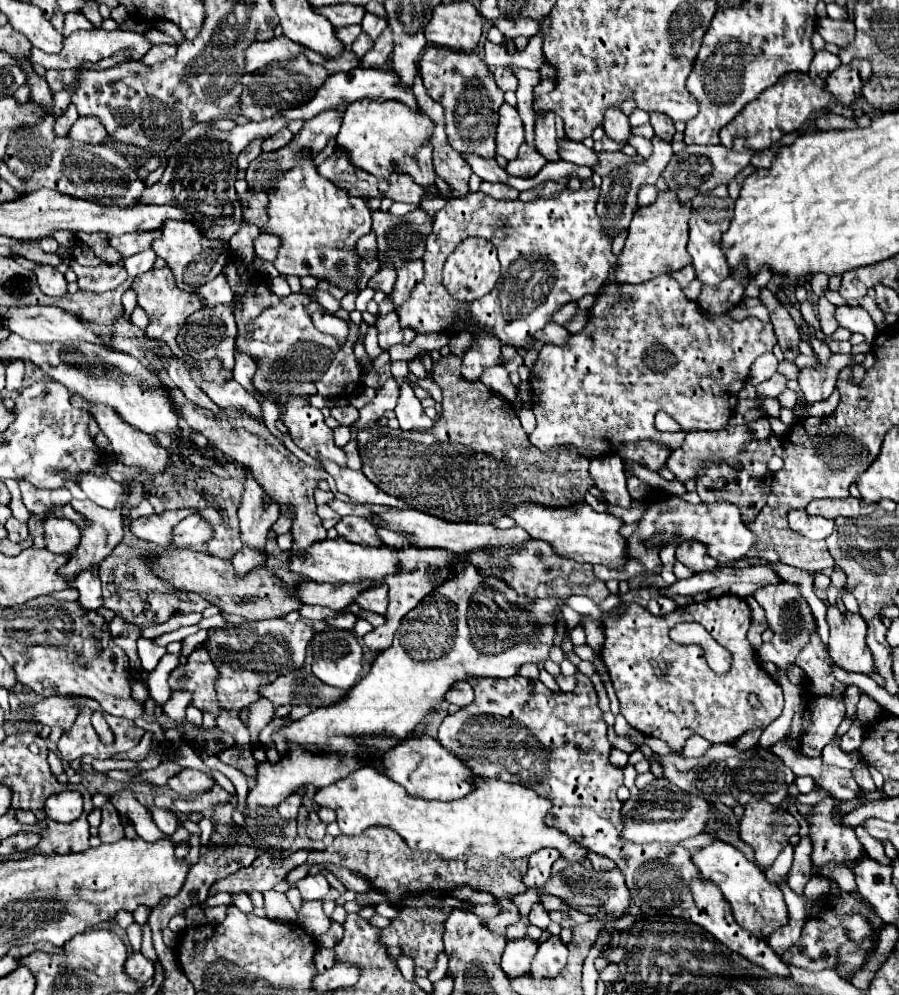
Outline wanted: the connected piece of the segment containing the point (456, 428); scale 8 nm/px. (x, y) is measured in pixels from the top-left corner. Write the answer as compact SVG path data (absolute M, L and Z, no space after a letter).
M449 354L449 356L441 356L439 362L435 364L433 368L433 382L441 388L443 392L443 414L441 418L437 420L437 426L429 428L429 430L391 430L387 426L379 426L375 424L373 428L367 428L367 430L361 430L357 434L357 444L359 444L359 452L361 452L361 460L363 460L363 474L373 482L377 484L381 490L389 492L391 496L397 496L397 498L403 498L405 502L409 502L413 508L417 508L419 512L425 512L425 514L431 514L431 516L437 516L437 518L443 518L443 520L449 520L449 522L477 522L477 524L489 524L489 522L495 522L499 520L501 516L507 514L509 508L513 506L519 506L519 504L541 504L541 506L553 506L553 508L567 508L567 506L573 506L573 504L581 504L585 502L585 494L591 486L595 486L591 474L589 474L589 460L577 452L567 452L567 454L541 454L539 450L533 450L533 446L529 446L529 440L527 440L527 434L525 430L521 428L519 424L519 418L511 406L511 402L507 402L505 398L493 394L483 382L465 382L465 378L461 378L461 372L459 372L459 366L461 366L461 358L455 356L455 354Z

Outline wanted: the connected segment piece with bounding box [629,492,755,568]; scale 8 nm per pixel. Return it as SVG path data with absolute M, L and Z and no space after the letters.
M657 492L649 498L647 504L647 512L643 516L643 520L639 522L639 528L629 536L629 556L631 558L639 558L645 568L653 568L657 566L659 560L659 550L647 550L643 546L643 542L647 538L651 538L655 532L665 532L663 534L663 542L669 542L673 538L673 534L679 534L683 540L699 540L703 544L709 546L709 554L719 562L719 564L729 564L733 560L745 558L745 552L749 552L753 548L755 536L747 530L747 526L741 522L741 514L737 510L737 506L729 504L729 502L713 502L709 506L705 504L687 504L681 498Z

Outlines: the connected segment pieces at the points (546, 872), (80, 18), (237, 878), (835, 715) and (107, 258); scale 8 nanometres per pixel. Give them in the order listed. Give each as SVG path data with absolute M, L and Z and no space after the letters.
M543 848L529 856L529 870L523 876L523 882L527 888L543 888L551 878L551 864L561 854L555 848Z
M80 11L68 12L65 14L65 36L69 36L76 30L89 30L93 28L94 26Z
M259 856L253 860L251 866L247 868L241 868L239 872L223 878L223 880L217 880L209 894L217 894L217 892L265 892L265 890L271 890L281 878L283 874L287 874L291 870L291 860L289 858L275 858L275 856Z
M813 634L811 642L801 650L801 654L797 656L795 664L799 668L805 670L807 674L807 686L809 686L809 710L813 714L811 718L811 728L809 732L801 738L801 752L805 756L821 756L821 750L825 744L829 744L833 738L835 738L835 732L837 732L837 726L841 724L843 720L843 714L845 714L845 706L841 702L841 696L843 696L843 690L845 690L845 684L837 682L833 672L831 672L831 658L825 650L825 646L821 644L819 636Z
M85 234L85 238L81 238L85 244L89 244L91 248L95 248L97 252L97 258L101 258L103 262L119 262L121 258L117 258L117 254L113 254L113 250L109 250L109 244L105 240L103 234Z

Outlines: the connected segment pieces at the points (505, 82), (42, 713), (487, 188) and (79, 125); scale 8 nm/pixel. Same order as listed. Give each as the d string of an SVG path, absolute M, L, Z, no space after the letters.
M493 68L491 72L493 72L493 76L495 76L497 86L499 86L503 92L517 88L517 78L513 76L513 72L511 72L509 68Z
M51 696L51 698L45 698L43 702L35 704L29 712L29 718L39 724L45 724L45 726L71 728L77 718L77 708L63 696Z
M481 182L481 192L497 198L497 200L517 200L519 192L507 184L493 184L493 182Z
M79 118L69 130L69 138L85 144L101 144L105 140L105 128L97 118Z

